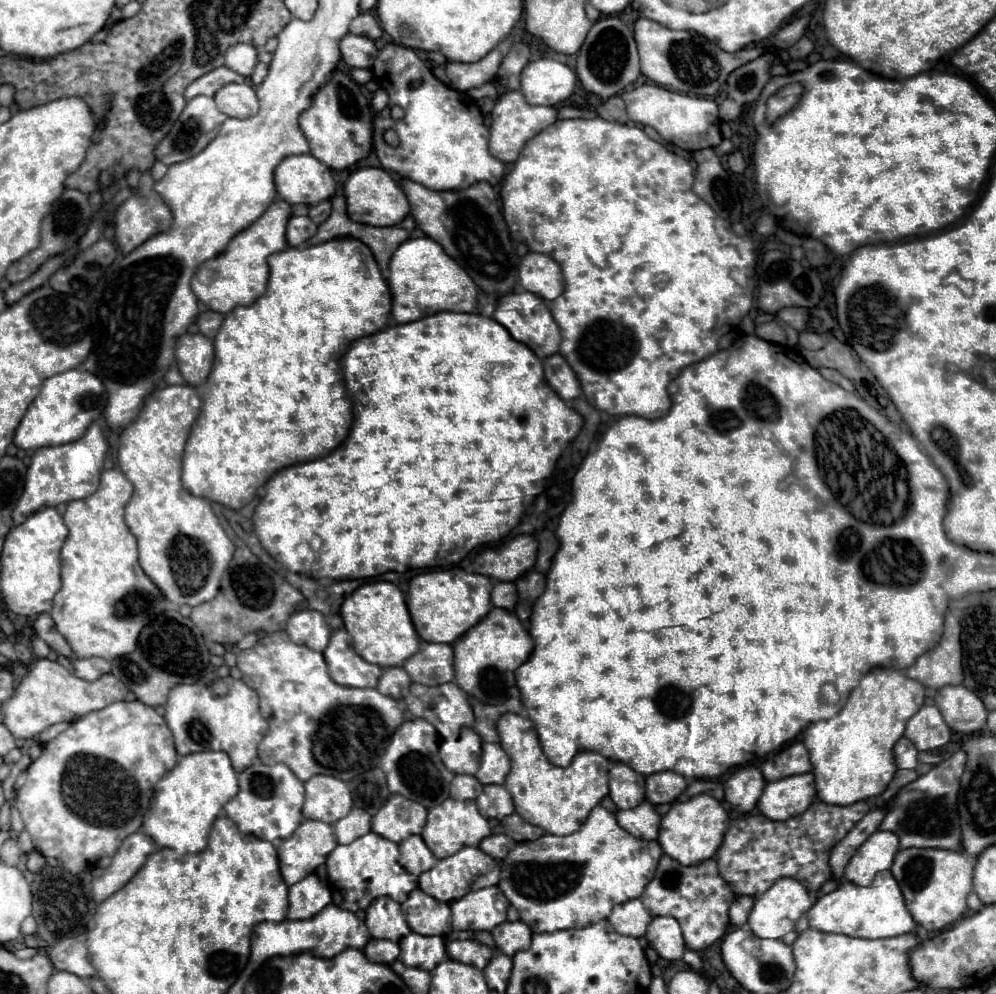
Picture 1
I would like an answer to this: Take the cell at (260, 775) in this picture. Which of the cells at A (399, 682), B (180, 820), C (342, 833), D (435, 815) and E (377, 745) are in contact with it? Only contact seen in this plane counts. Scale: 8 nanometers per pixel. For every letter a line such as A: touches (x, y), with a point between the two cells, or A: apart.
A: apart
B: touches (234, 796)
C: apart
D: apart
E: touches (286, 765)

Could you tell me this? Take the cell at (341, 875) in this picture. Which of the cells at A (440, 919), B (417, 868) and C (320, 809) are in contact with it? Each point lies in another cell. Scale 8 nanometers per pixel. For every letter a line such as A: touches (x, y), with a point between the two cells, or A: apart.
A: touches (408, 895)
B: touches (402, 866)
C: apart

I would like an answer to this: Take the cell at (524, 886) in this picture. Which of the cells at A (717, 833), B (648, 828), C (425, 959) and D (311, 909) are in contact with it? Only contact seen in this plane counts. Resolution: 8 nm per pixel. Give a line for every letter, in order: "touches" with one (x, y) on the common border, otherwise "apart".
A: touches (660, 847)
B: touches (631, 833)
C: apart
D: apart

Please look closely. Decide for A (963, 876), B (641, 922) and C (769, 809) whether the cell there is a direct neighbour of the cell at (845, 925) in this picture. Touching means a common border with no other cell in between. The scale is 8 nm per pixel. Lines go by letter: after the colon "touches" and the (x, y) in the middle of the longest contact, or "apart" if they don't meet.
A: touches (903, 897)
B: apart
C: apart

